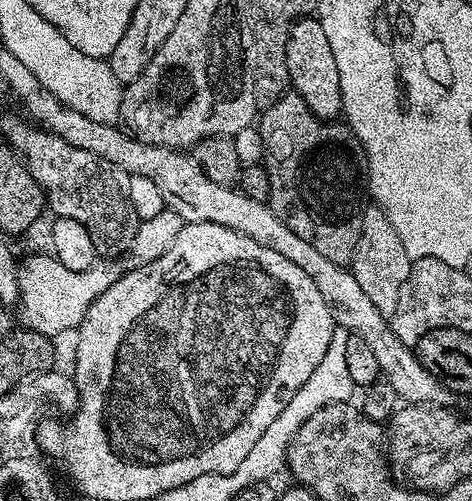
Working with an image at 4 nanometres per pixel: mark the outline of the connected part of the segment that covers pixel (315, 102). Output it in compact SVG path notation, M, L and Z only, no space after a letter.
M316 18L296 20L288 34L288 74L293 95L304 98L304 106L312 110L321 120L334 120L342 110L340 94L340 70L336 70L336 58L332 54L332 45L324 34L324 26Z

